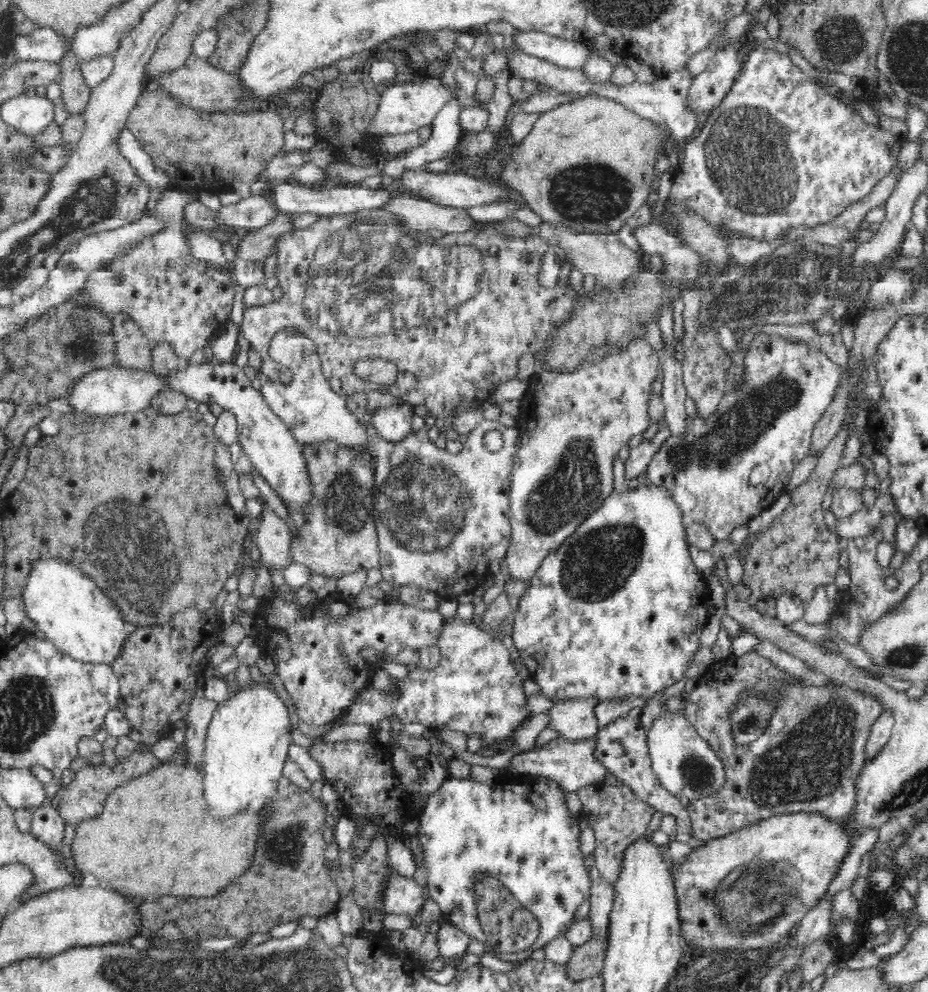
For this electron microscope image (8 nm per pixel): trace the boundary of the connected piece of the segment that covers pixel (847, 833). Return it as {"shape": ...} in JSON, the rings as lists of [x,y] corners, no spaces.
{"shape":[[[818,811],[796,812],[792,814],[774,814],[766,820],[756,822],[742,830],[737,830],[732,834],[716,840],[708,841],[704,846],[693,849],[690,856],[686,858],[684,864],[672,866],[674,873],[675,886],[678,896],[678,910],[681,918],[681,935],[685,942],[692,945],[702,945],[706,950],[712,949],[719,952],[724,949],[740,948],[746,951],[747,948],[757,947],[777,947],[785,944],[789,937],[794,933],[795,927],[799,922],[826,896],[832,882],[839,876],[838,870],[841,869],[842,862],[850,856],[854,848],[854,835],[848,824],[838,822],[838,819],[827,818],[825,814]]]}

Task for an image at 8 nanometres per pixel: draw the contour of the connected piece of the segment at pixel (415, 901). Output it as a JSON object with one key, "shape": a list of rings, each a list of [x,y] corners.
{"shape":[[[392,867],[389,870],[391,878],[384,907],[388,909],[388,914],[405,914],[414,918],[426,908],[429,891],[424,884],[400,875]]]}

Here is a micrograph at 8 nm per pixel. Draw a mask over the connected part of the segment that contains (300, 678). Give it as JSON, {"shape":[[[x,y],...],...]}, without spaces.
{"shape":[[[309,586],[294,589],[294,594],[297,600],[292,602],[278,594],[274,594],[269,600],[260,600],[254,613],[255,627],[251,632],[259,637],[259,644],[263,642],[261,647],[268,646],[267,641],[272,638],[273,643],[269,646],[273,648],[276,674],[290,694],[299,720],[310,726],[324,726],[342,718],[358,694],[370,686],[371,671],[375,666],[360,655],[362,648],[374,648],[378,653],[393,658],[405,648],[420,650],[438,645],[445,630],[445,618],[438,610],[421,609],[400,600],[379,602],[368,609],[354,608],[346,618],[334,620],[325,612],[324,599],[316,597]]]}

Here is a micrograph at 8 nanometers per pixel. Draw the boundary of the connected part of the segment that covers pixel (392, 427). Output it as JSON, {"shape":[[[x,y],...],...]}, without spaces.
{"shape":[[[406,405],[380,406],[372,412],[372,422],[380,437],[390,442],[406,438],[412,431],[413,407]]]}

